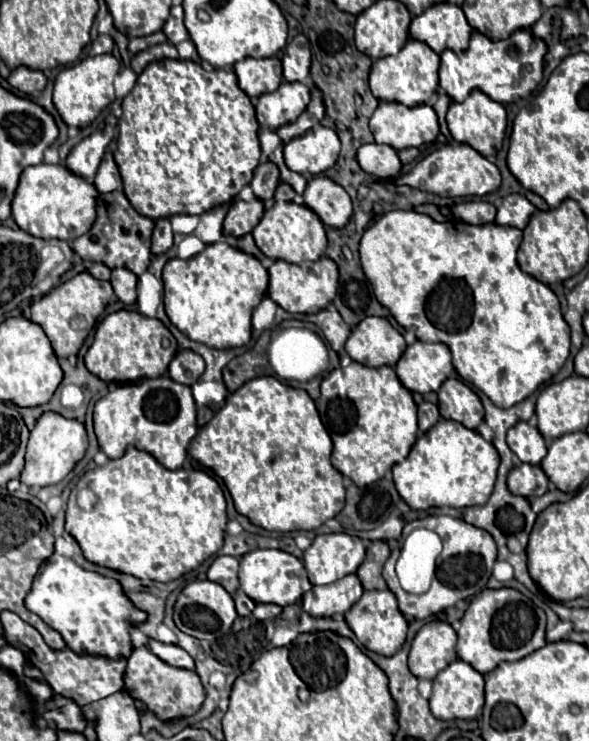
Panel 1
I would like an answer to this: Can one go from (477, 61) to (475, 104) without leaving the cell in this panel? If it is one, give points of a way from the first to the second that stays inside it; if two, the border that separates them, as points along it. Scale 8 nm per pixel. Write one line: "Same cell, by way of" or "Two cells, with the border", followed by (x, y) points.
Two cells, with the border (451, 102), (465, 101), (472, 91), (478, 90), (488, 95), (488, 97), (490, 97), (492, 101), (497, 101), (498, 103), (504, 105)

